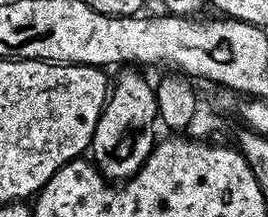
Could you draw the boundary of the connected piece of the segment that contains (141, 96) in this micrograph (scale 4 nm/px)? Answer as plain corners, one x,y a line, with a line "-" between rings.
124,70
111,85
108,100
100,111
98,126
90,145
90,160
109,182
123,182
130,179
146,162
152,153
158,129
156,110
156,89
147,84
136,70

